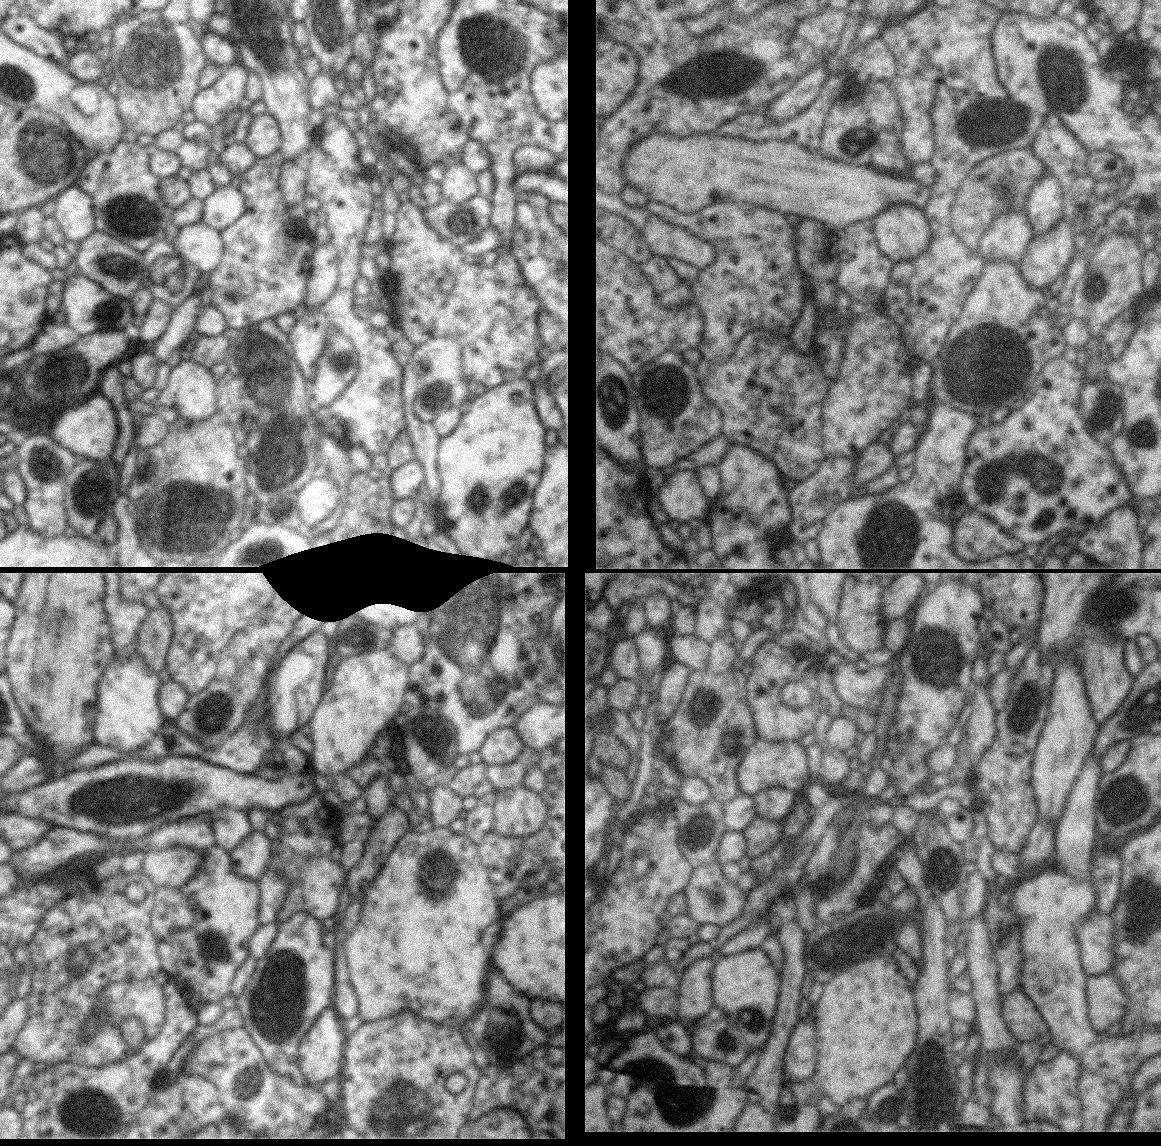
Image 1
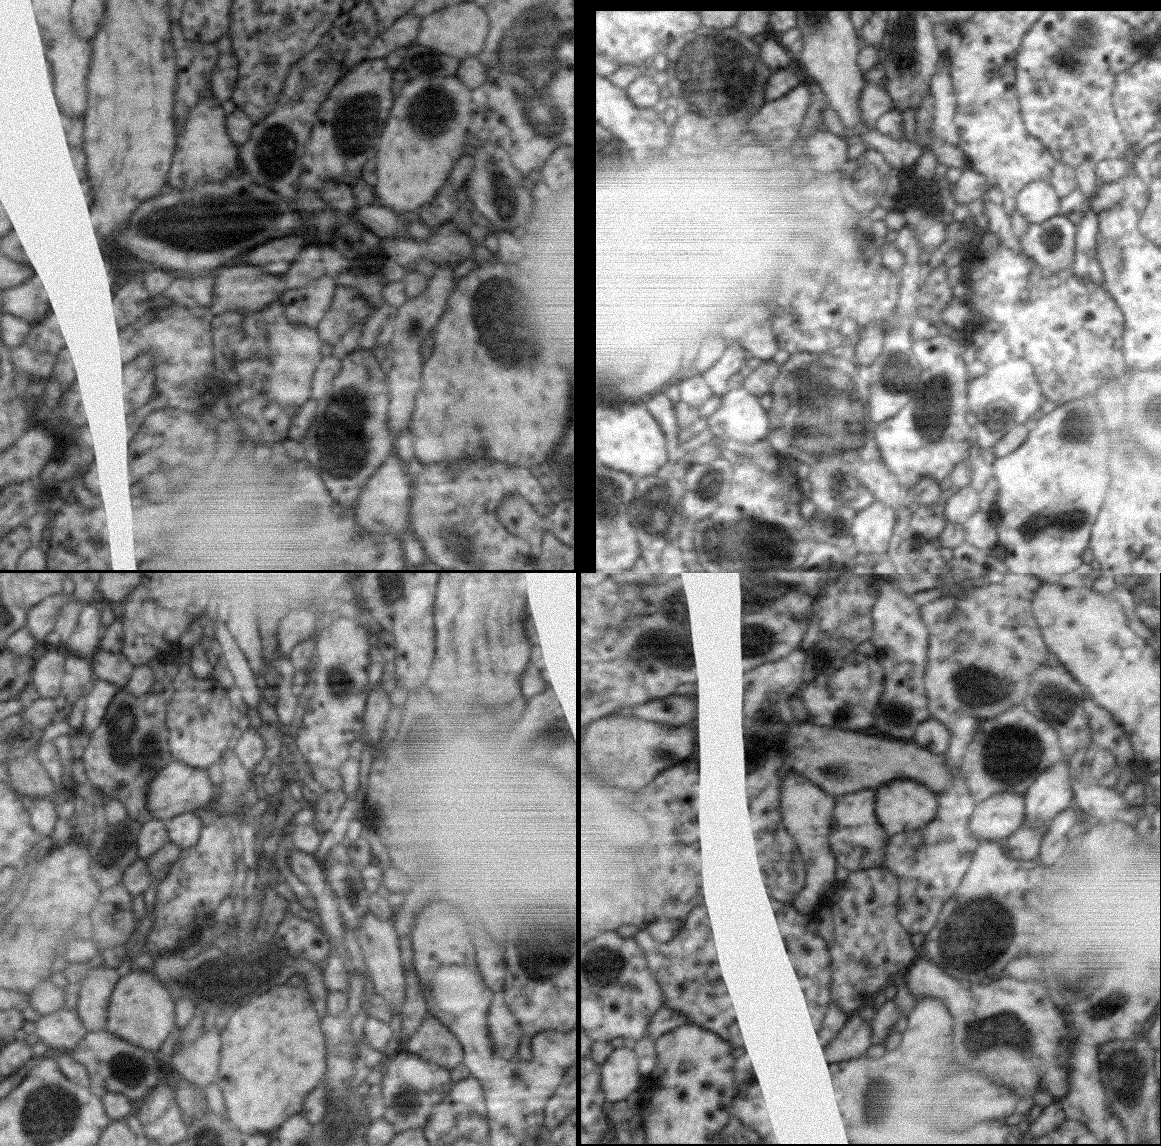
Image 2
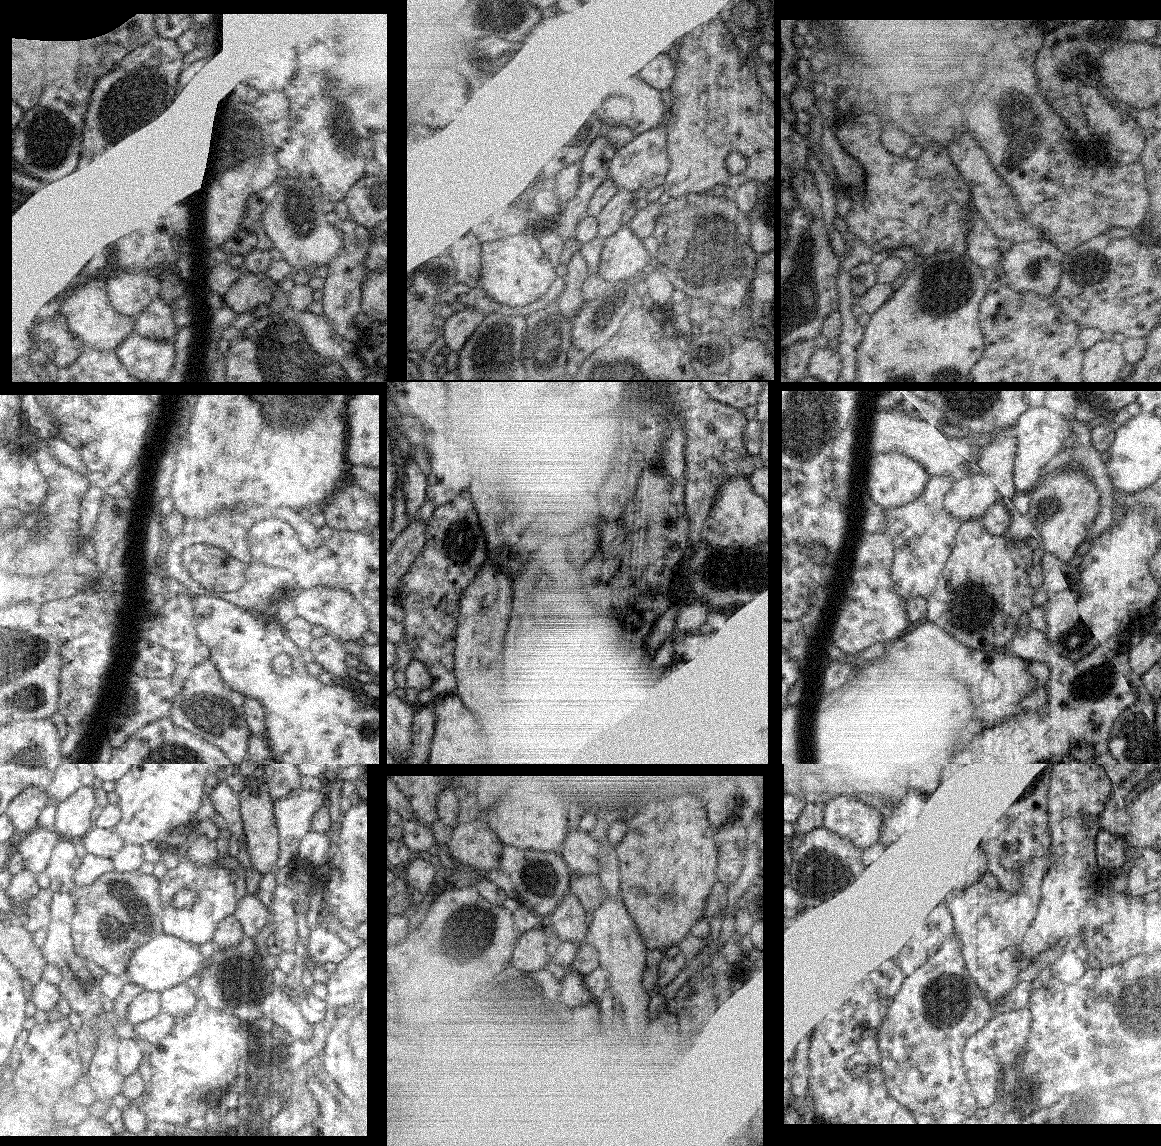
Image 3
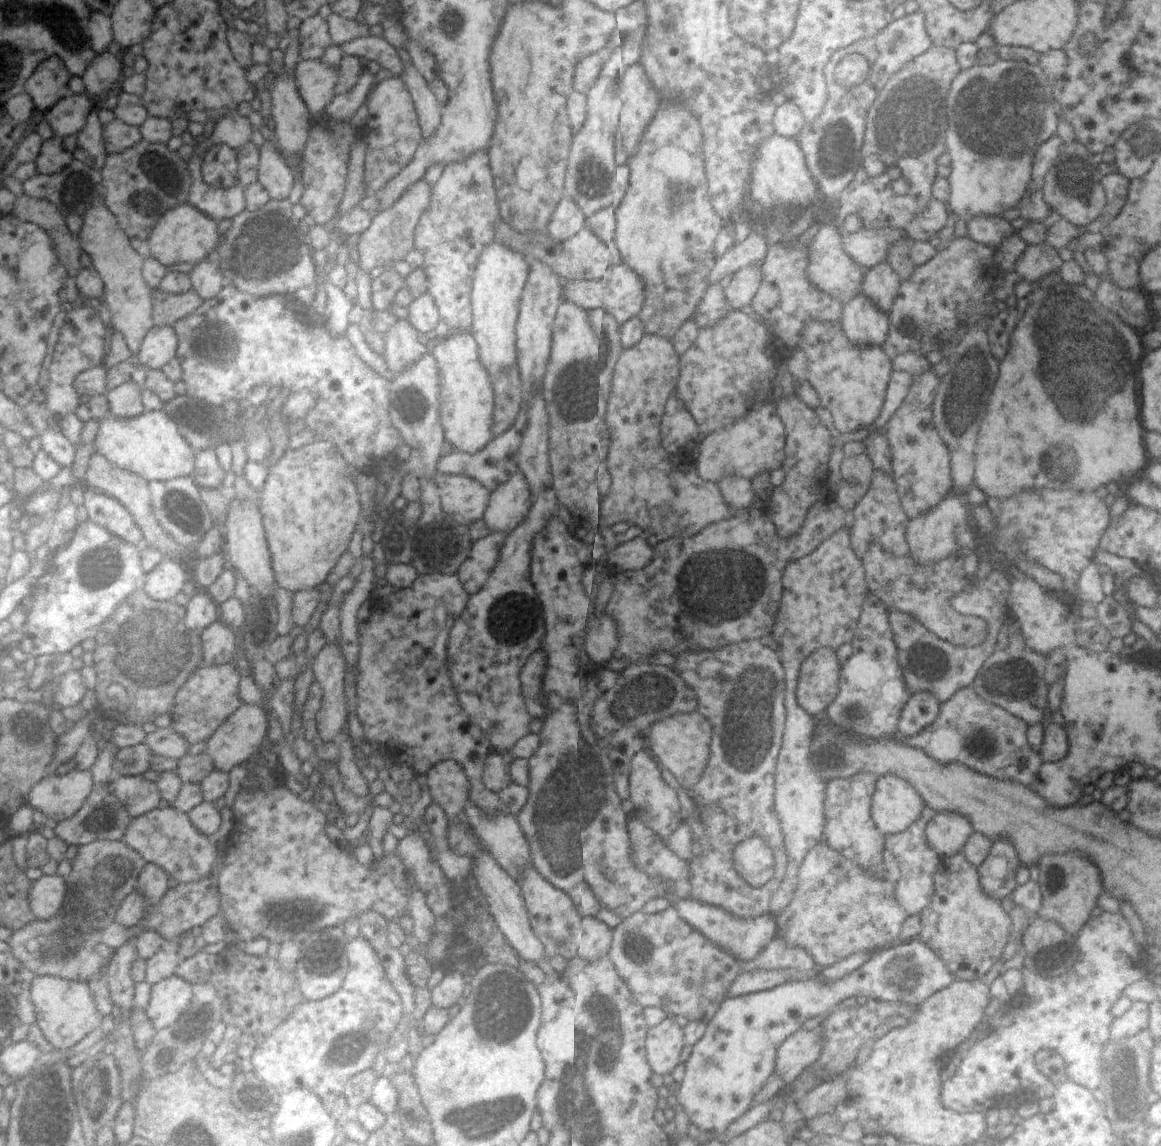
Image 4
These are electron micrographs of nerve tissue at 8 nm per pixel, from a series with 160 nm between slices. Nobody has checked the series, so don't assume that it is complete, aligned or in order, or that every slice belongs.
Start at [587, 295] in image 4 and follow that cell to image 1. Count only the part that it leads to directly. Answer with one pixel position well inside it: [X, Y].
[21, 832]

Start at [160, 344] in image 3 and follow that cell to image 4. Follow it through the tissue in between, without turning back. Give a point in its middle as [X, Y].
[868, 327]

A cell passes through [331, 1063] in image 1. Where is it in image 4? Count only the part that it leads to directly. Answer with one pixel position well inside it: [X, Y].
[933, 537]

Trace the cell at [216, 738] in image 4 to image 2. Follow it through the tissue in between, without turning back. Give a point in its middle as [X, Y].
[827, 150]

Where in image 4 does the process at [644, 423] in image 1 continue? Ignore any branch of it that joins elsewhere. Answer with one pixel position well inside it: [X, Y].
[667, 965]

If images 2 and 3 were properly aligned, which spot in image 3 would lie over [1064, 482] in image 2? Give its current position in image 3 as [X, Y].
[935, 336]

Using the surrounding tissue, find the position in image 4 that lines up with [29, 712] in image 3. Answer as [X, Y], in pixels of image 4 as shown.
[753, 640]

